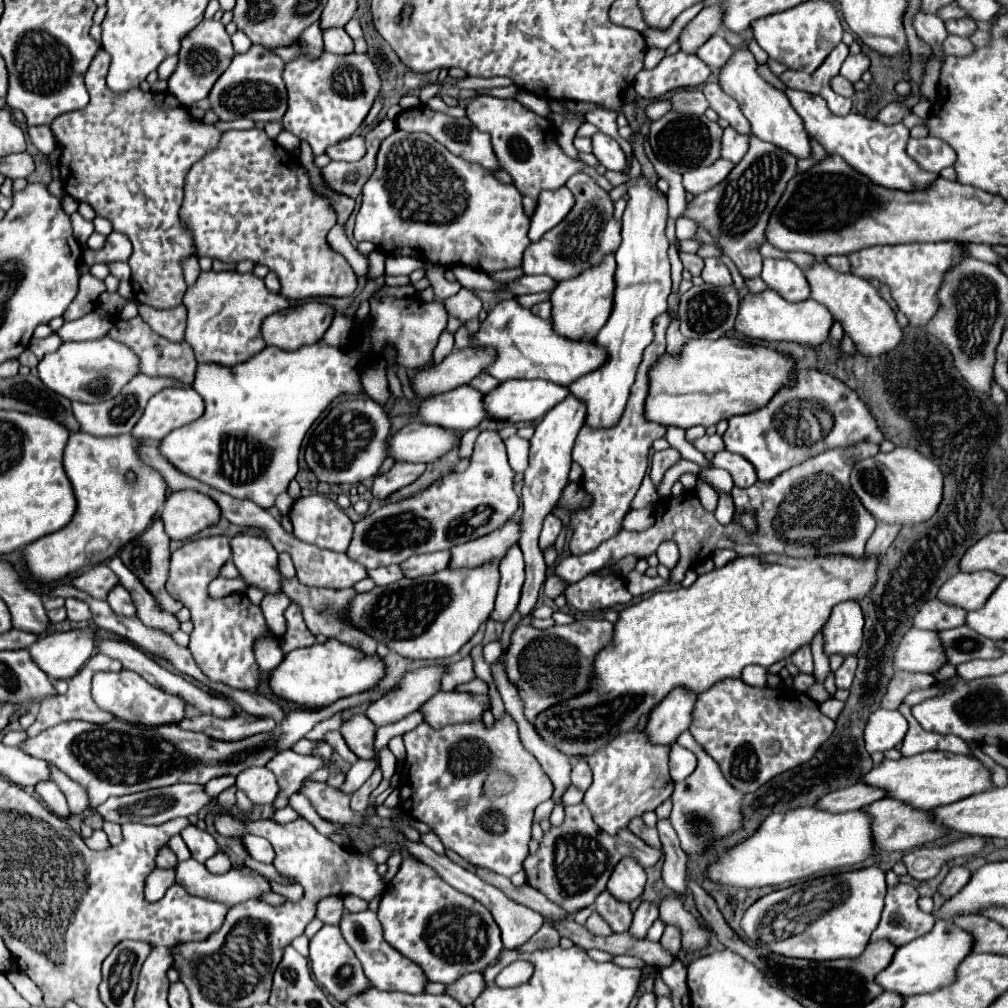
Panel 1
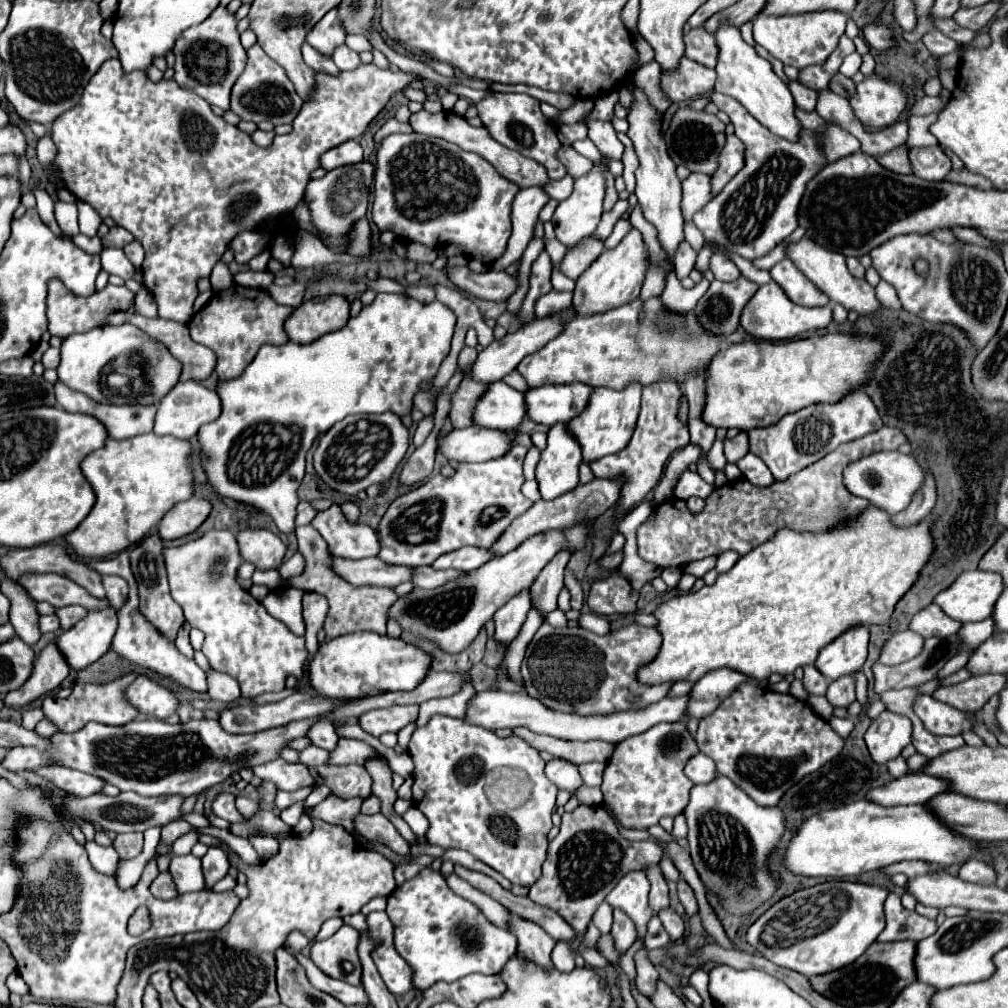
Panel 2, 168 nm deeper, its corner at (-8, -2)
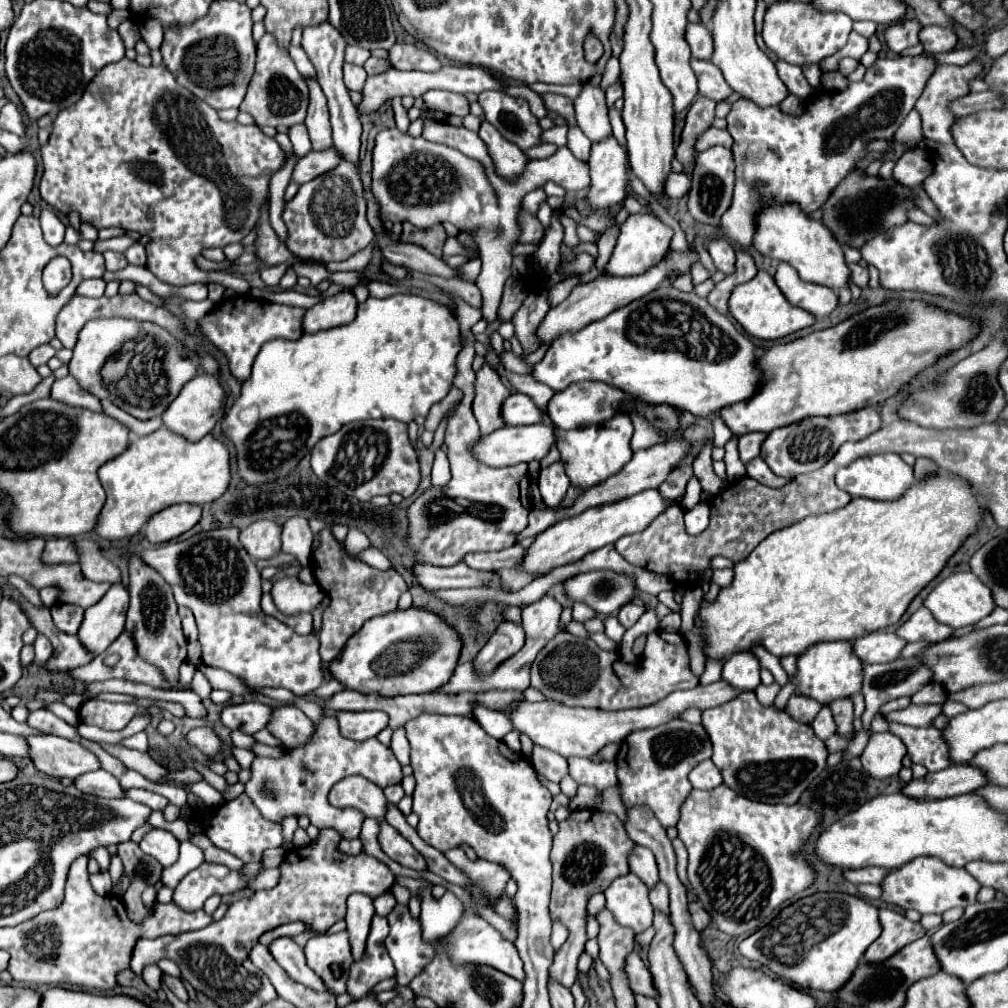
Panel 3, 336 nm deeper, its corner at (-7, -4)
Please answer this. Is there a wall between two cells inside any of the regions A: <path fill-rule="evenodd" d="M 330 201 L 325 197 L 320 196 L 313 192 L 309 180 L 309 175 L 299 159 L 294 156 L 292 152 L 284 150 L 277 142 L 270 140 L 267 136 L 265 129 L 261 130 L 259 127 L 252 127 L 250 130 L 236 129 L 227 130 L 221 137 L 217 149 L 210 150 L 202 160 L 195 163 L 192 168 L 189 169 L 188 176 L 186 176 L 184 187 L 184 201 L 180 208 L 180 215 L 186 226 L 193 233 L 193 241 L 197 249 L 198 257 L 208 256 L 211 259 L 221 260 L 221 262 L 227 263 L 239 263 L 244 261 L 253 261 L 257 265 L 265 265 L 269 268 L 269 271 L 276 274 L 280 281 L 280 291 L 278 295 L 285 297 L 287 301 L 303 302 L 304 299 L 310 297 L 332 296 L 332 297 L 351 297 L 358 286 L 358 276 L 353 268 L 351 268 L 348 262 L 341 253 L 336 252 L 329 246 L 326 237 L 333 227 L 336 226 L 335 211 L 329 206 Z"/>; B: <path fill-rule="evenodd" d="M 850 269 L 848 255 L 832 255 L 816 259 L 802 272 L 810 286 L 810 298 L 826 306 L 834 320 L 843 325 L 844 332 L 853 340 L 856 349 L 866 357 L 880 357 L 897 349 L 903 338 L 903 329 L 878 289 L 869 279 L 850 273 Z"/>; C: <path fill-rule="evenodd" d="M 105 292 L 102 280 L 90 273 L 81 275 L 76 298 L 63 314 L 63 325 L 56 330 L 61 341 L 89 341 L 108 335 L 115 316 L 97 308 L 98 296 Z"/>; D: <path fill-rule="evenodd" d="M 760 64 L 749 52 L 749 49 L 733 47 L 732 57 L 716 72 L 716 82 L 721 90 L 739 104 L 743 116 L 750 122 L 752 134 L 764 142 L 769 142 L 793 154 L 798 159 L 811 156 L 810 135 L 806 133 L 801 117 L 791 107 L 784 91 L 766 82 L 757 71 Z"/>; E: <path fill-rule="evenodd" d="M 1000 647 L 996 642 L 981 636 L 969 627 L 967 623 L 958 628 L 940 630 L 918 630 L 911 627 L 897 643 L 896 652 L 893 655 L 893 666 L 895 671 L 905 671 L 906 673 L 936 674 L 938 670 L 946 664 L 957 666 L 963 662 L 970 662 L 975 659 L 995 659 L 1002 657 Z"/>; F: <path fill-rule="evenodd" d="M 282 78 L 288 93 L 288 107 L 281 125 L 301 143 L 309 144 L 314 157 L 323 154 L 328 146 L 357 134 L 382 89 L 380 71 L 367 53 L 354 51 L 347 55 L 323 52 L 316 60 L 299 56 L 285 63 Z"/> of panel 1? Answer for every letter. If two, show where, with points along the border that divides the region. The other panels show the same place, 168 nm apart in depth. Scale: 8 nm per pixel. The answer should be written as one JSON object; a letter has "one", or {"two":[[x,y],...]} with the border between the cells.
{"A":"one","B":{"two":[[824,258],[835,269],[849,273]]},"C":{"two":[[96,308],[74,320],[64,321]]},"D":"one","E":{"two":[[937,632],[936,634],[943,648],[946,661]]},"F":"one"}

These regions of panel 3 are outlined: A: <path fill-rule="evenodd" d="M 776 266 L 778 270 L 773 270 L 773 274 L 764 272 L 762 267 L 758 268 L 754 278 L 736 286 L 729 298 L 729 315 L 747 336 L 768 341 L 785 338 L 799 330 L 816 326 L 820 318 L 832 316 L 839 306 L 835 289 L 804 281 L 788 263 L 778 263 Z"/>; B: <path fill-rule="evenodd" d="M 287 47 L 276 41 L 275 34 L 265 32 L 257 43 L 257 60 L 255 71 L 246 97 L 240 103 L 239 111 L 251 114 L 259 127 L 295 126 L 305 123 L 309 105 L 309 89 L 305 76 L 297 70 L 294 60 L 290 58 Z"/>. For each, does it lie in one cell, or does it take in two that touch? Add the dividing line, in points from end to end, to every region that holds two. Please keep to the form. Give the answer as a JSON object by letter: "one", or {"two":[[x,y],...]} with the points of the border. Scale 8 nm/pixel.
{"A":{"two":[[773,274],[774,282],[783,296],[790,303],[804,309],[816,321]]},"B":"one"}

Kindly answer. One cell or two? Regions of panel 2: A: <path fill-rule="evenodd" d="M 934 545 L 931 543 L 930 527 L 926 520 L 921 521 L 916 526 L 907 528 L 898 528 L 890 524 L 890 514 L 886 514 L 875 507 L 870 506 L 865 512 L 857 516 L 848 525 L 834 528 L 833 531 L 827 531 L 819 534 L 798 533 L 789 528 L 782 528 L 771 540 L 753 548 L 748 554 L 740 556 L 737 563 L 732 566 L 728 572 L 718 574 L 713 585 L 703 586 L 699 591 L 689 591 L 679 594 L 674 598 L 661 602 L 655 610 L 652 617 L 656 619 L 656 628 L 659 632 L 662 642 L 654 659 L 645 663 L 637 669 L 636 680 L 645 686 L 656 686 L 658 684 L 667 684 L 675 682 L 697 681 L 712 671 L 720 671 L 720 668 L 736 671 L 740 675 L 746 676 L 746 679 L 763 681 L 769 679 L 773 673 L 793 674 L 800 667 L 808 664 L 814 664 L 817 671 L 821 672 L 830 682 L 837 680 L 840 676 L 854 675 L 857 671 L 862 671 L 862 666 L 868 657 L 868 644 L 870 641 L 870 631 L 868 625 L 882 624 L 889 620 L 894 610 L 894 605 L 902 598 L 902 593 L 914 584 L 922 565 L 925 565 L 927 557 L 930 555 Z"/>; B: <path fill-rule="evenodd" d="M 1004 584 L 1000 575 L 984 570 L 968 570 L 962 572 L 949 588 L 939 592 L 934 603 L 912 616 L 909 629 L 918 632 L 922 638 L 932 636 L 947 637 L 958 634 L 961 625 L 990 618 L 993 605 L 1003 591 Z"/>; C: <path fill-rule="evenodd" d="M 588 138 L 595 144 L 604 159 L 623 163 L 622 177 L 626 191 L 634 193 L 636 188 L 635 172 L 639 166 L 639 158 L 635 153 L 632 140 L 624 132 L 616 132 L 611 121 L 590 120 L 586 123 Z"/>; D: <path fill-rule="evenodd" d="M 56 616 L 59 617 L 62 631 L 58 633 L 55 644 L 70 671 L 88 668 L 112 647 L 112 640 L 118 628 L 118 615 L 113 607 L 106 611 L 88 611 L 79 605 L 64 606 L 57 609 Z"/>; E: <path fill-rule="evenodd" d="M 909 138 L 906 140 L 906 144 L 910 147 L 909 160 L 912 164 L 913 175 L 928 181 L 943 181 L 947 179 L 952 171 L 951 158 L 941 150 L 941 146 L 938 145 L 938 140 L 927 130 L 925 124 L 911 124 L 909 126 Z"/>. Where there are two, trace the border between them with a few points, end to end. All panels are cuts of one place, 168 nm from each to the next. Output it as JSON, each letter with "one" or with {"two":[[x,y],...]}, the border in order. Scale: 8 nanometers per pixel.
{"A":{"two":[[867,625],[857,624],[839,633],[818,652],[815,663]]},"B":{"two":[[934,603],[950,617],[962,623]]},"C":{"two":[[616,132],[618,140],[623,145],[620,161]]},"D":{"two":[[89,611],[84,618],[62,631]]},"E":{"two":[[937,145],[925,145],[910,149]]}}

